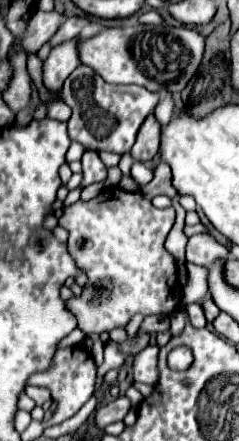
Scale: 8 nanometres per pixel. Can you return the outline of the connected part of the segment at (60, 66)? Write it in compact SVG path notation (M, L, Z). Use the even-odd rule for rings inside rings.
M70 40L68 44L60 44L60 48L54 48L50 56L42 62L42 84L52 94L60 94L60 88L68 74L80 66L80 60L76 56L76 40Z

